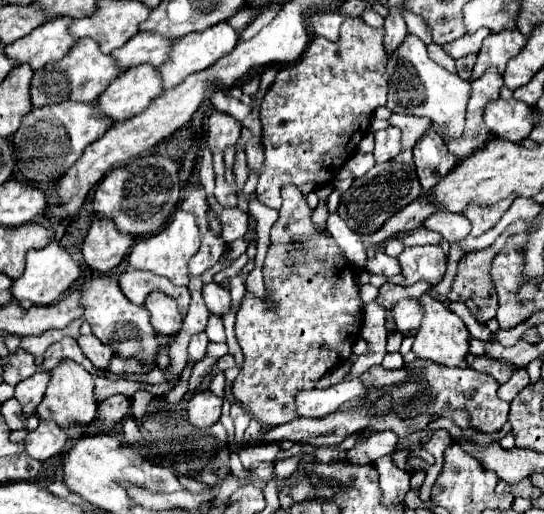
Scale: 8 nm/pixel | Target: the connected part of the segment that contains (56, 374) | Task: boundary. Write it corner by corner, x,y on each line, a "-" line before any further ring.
64,360
62,364
58,364
56,368
50,370
50,382
48,382
48,390
44,394
44,400
36,406
36,416
40,420
54,420
60,428
68,430
72,424
72,420
80,422
80,424
90,424
96,416
96,400
94,400
94,378
88,370
84,370
80,364
72,362
72,360

